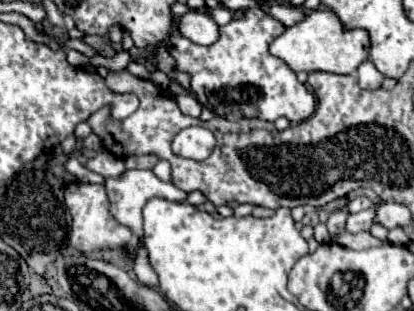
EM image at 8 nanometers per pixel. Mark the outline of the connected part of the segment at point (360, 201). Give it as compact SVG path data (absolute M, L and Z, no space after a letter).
M355 196L349 204L347 204L347 208L349 208L349 212L359 212L359 210L367 210L367 208L371 208L373 206L373 202L371 202L371 198L367 198L367 196Z

